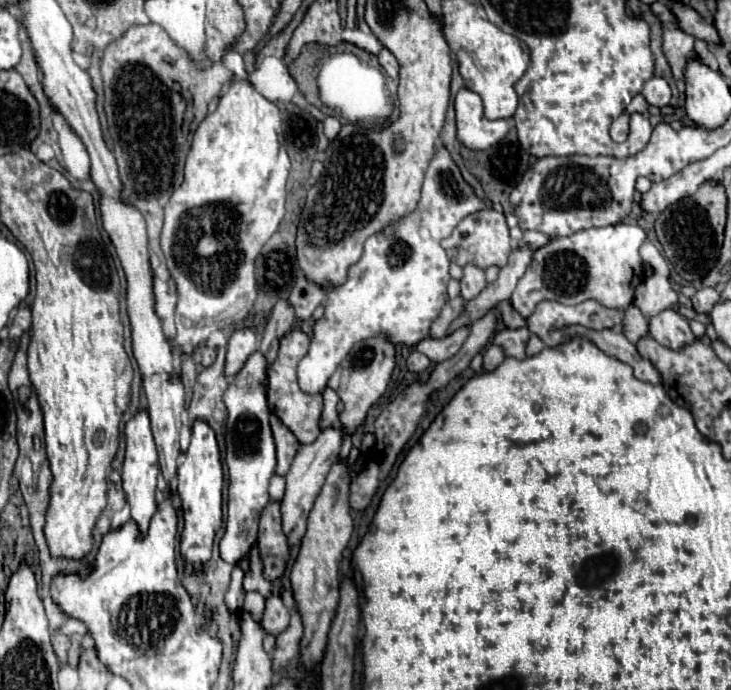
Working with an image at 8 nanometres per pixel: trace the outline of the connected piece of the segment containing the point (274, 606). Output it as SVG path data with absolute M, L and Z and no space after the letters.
M271 595L271 597L267 599L261 627L263 627L267 633L271 633L271 635L279 635L281 631L285 631L285 629L289 627L289 611L287 611L287 607L283 605L283 601L281 601L279 595Z

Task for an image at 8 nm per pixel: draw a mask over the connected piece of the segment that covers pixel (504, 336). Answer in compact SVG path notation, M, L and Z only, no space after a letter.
M527 327L521 329L501 329L493 337L495 345L501 345L505 355L523 359L525 357L525 345L527 345Z

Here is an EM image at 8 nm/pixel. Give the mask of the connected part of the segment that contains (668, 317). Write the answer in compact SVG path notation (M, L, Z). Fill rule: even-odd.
M667 309L659 313L657 317L649 319L649 335L669 347L669 349L683 349L689 343L695 341L695 335L691 333L691 327L683 315L679 315L675 309Z

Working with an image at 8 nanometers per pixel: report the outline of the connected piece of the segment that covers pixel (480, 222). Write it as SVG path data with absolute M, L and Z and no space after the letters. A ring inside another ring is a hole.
M483 209L479 213L467 215L455 227L455 231L447 239L441 241L441 245L447 251L447 257L461 267L467 265L467 263L475 263L481 269L487 269L491 265L505 267L507 257L511 253L511 237L509 237L509 229L507 229L507 223L505 223L505 215L495 211L495 209L489 209L489 211Z

